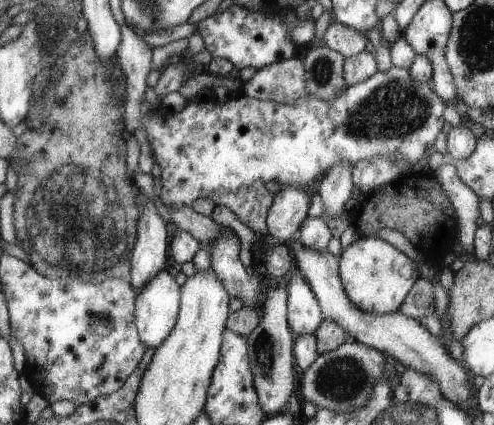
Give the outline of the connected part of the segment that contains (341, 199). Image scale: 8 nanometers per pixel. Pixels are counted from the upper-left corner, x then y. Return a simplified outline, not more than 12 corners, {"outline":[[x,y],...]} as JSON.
{"outline":[[343,161],[317,183],[324,219],[352,197],[353,165]]}

